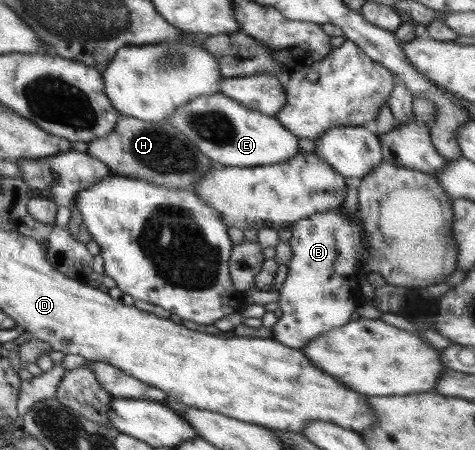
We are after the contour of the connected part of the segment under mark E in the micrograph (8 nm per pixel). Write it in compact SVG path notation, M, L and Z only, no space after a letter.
M221 93L202 95L191 102L185 102L183 106L177 107L175 113L166 122L186 135L191 142L196 144L197 149L200 149L200 153L221 167L264 166L284 162L286 159L301 153L298 137L289 132L285 126L279 124L275 117L253 111Z

